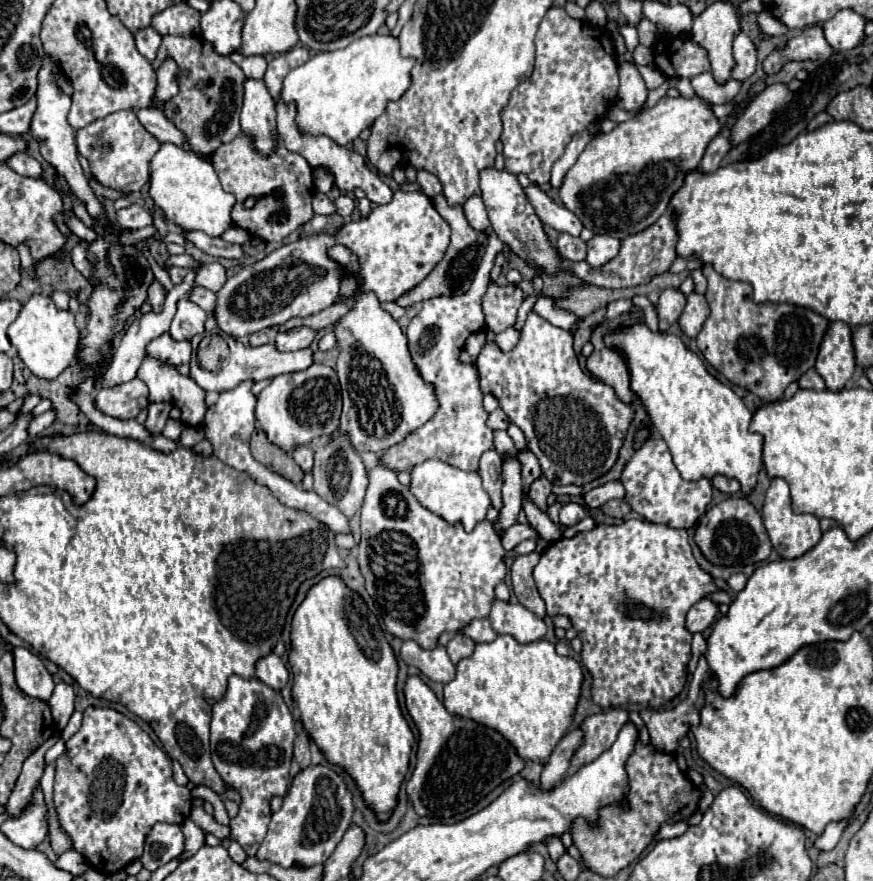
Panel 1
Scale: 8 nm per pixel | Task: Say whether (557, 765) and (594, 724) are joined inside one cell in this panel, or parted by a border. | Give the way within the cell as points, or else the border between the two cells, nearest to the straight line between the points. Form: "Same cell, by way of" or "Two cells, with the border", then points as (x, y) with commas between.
Two cells, with the border (567, 776), (571, 757), (583, 740), (583, 732), (579, 728)

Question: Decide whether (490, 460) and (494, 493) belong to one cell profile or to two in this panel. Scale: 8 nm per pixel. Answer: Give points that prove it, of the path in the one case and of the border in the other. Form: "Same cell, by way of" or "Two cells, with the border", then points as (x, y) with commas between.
Same cell, by way of (486, 475)

